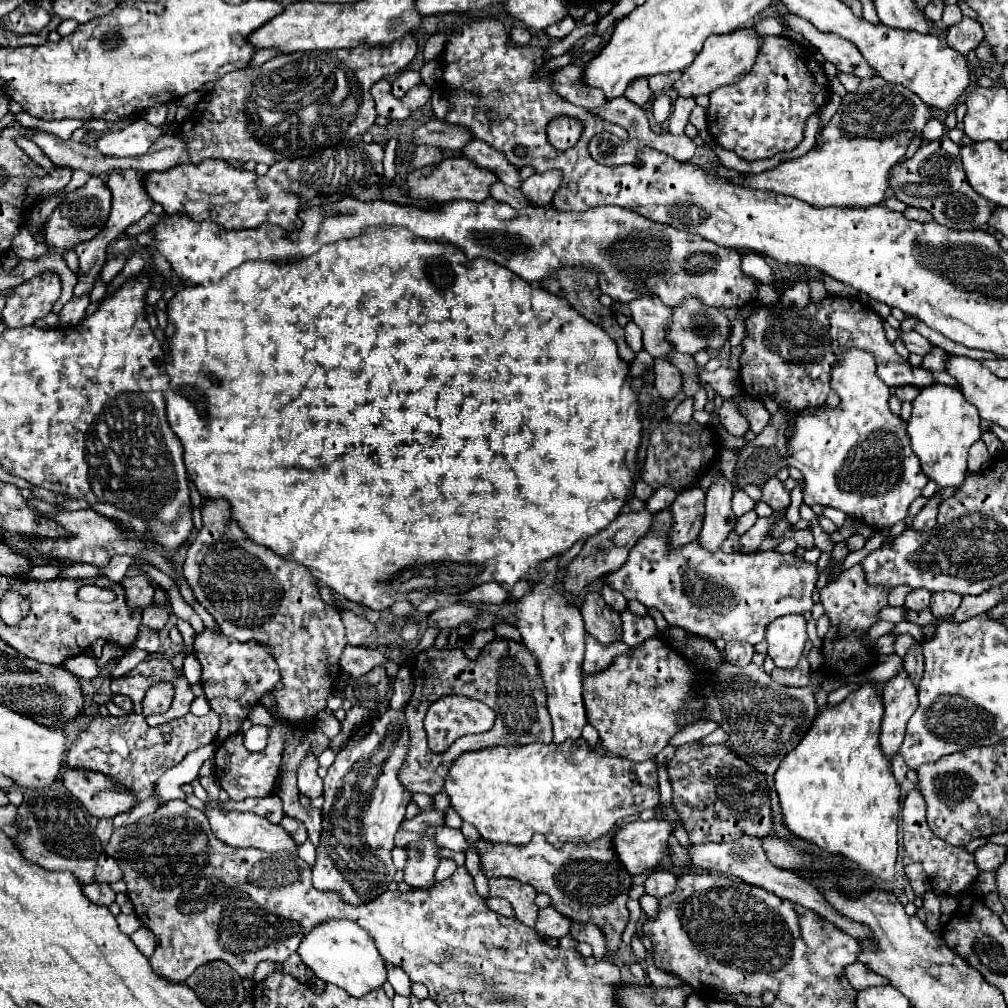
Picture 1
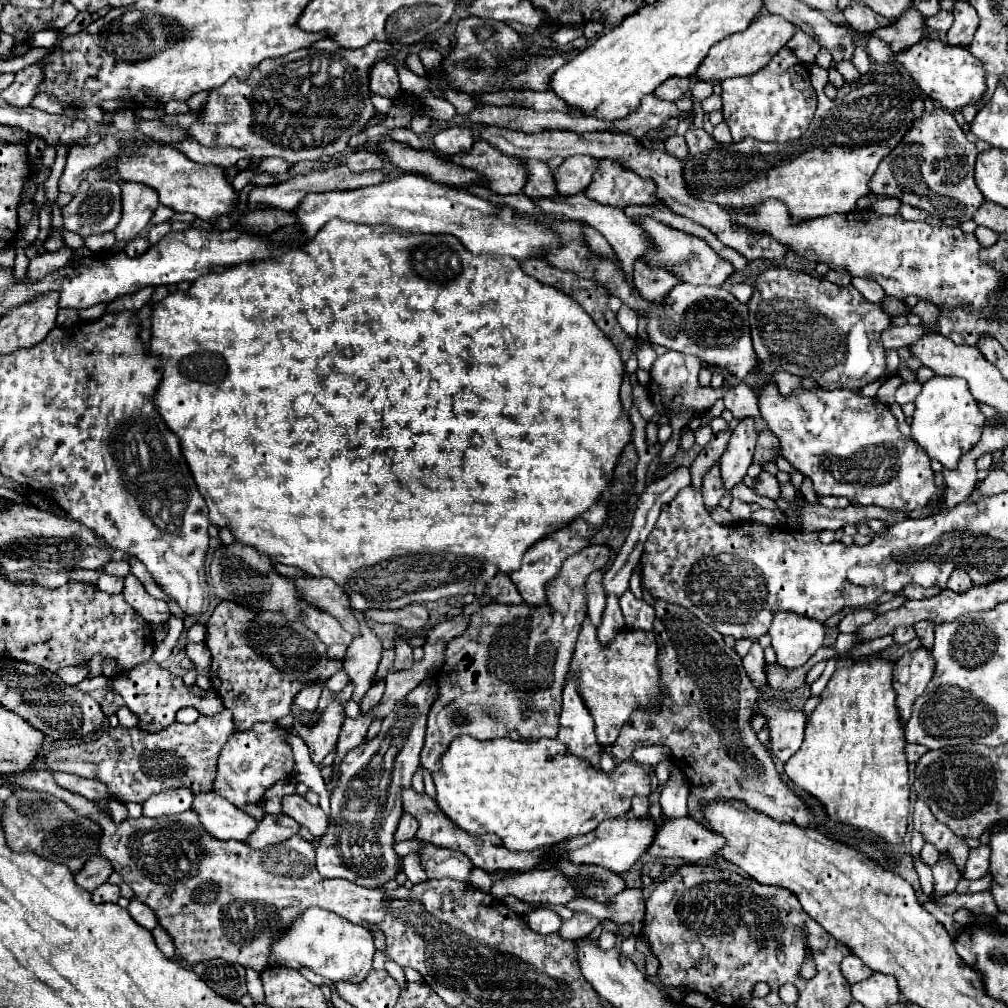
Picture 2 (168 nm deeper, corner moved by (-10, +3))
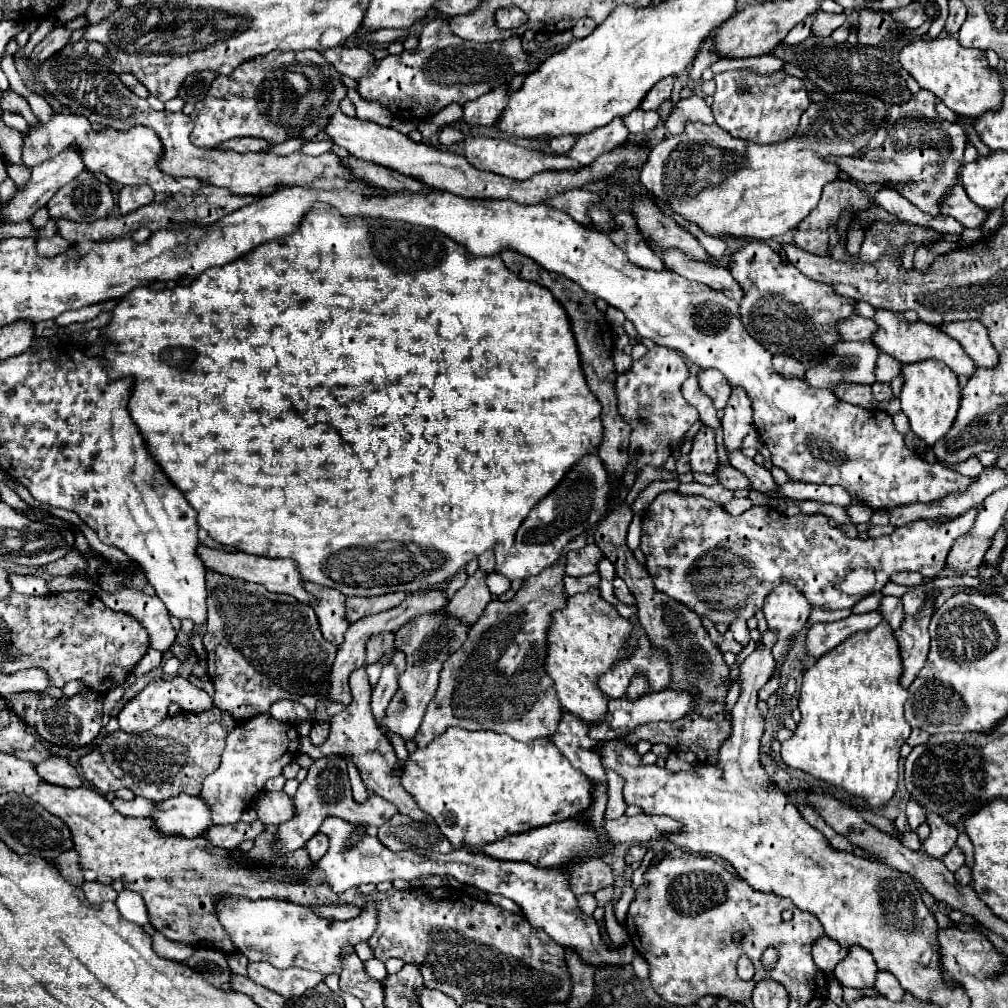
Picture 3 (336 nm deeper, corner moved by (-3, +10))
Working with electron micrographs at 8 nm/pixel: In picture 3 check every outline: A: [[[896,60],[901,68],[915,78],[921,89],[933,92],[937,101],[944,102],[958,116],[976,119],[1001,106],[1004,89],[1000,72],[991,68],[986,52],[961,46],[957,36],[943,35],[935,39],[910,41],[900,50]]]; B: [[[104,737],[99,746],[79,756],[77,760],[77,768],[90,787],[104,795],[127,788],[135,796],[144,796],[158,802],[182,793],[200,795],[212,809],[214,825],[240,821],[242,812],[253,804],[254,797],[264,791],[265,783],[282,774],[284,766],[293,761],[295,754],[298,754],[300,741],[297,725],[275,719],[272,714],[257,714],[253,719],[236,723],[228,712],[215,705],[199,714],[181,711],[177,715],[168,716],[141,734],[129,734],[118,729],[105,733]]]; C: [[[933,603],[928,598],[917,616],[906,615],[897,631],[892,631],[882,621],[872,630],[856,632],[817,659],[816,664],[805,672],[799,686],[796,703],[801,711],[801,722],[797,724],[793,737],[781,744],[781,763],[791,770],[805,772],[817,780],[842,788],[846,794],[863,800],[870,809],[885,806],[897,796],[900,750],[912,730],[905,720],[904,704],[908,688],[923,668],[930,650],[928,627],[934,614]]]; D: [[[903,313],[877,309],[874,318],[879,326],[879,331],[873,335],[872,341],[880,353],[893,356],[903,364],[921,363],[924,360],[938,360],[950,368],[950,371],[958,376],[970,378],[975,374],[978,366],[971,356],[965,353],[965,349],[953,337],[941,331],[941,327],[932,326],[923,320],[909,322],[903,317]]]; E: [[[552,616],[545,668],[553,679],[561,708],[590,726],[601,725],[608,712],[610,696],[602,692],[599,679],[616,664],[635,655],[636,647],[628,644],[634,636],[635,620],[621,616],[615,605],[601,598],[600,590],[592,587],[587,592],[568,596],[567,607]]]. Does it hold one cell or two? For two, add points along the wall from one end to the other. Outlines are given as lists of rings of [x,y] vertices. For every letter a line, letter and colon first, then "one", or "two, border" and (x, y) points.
A: one
B: two, border (236, 723), (225, 736), (219, 765), (202, 782), (200, 794)
C: two, border (894, 631), (893, 634), (901, 663), (901, 672), (897, 682), (907, 689)
D: one
E: one

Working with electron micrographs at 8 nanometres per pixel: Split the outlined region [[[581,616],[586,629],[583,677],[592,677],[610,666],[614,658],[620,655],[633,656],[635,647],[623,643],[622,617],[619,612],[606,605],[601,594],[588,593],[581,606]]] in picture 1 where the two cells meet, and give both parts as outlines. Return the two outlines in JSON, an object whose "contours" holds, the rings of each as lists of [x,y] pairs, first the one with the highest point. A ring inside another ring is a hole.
{"contours":[[[[594,592],[585,596],[581,616],[587,635],[594,637],[602,646],[623,643],[622,617],[606,605],[601,594]]],[[[591,635],[585,639],[585,655],[583,662],[583,677],[592,677],[610,666],[614,658],[620,655],[633,656],[635,647],[626,643],[613,643],[611,646],[602,646]]]]}

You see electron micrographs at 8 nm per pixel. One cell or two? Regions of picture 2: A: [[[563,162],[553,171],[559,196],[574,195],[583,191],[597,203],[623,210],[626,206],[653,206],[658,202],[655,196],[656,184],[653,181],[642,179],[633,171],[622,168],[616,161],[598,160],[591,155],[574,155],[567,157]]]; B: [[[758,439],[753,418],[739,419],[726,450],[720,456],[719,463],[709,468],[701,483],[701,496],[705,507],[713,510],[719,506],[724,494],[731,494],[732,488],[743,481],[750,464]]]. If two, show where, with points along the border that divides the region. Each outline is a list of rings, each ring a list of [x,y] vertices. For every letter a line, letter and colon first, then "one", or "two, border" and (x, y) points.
A: two, border (599, 160), (591, 180), (582, 190)
B: two, border (719, 463), (720, 477), (725, 493)

